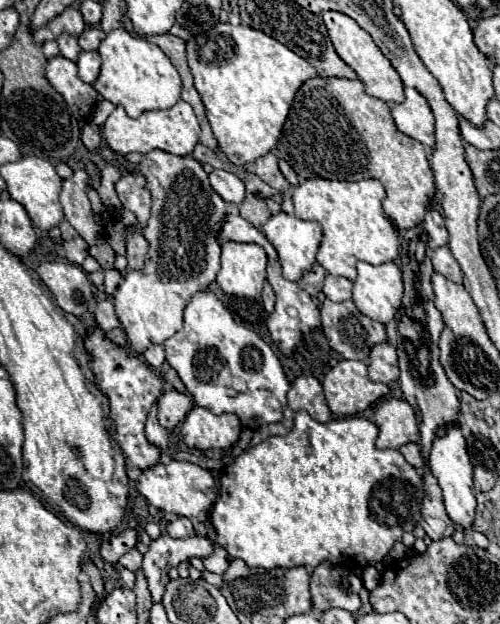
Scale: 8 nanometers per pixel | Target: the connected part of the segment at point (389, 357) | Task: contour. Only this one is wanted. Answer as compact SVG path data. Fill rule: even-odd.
M387 340L381 344L375 344L369 350L367 370L369 370L369 380L373 380L373 382L391 384L393 380L399 378L397 354L395 354L395 348Z

